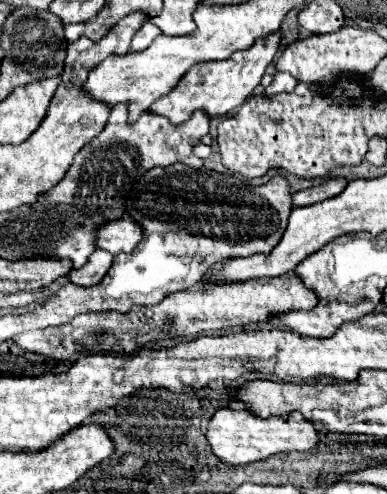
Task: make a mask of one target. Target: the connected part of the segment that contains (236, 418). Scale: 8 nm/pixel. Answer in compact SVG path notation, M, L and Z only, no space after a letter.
M220 408L208 422L206 440L212 446L214 456L230 466L242 466L250 462L264 460L272 454L292 452L292 450L312 450L318 444L318 434L314 426L300 416L300 412L290 412L288 418L258 418L244 410L226 410Z

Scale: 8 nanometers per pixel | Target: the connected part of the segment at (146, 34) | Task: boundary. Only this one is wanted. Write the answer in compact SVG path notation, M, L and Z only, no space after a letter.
M146 20L142 24L142 28L134 34L132 38L132 44L130 44L130 50L144 50L150 46L150 42L160 34L160 28L156 28L150 20Z

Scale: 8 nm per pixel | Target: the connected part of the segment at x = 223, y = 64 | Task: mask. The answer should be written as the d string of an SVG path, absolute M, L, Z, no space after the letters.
M274 32L268 38L260 38L256 40L256 44L250 50L240 50L234 52L230 58L226 60L210 60L210 62L200 62L196 66L192 66L176 84L176 88L172 88L172 92L164 94L160 100L156 100L148 112L156 114L156 116L164 116L168 118L172 124L182 124L186 122L192 112L196 110L204 110L208 114L208 118L220 118L226 116L230 110L238 108L240 104L244 104L246 98L252 96L254 88L260 84L262 74L266 70L266 66L272 62L274 54L278 52L280 46L280 32Z

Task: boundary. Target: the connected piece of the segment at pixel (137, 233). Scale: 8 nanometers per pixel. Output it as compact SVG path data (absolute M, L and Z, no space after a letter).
M116 220L116 222L108 222L98 230L98 240L96 246L110 252L110 254L132 254L132 250L142 242L144 232L142 228L130 220Z

